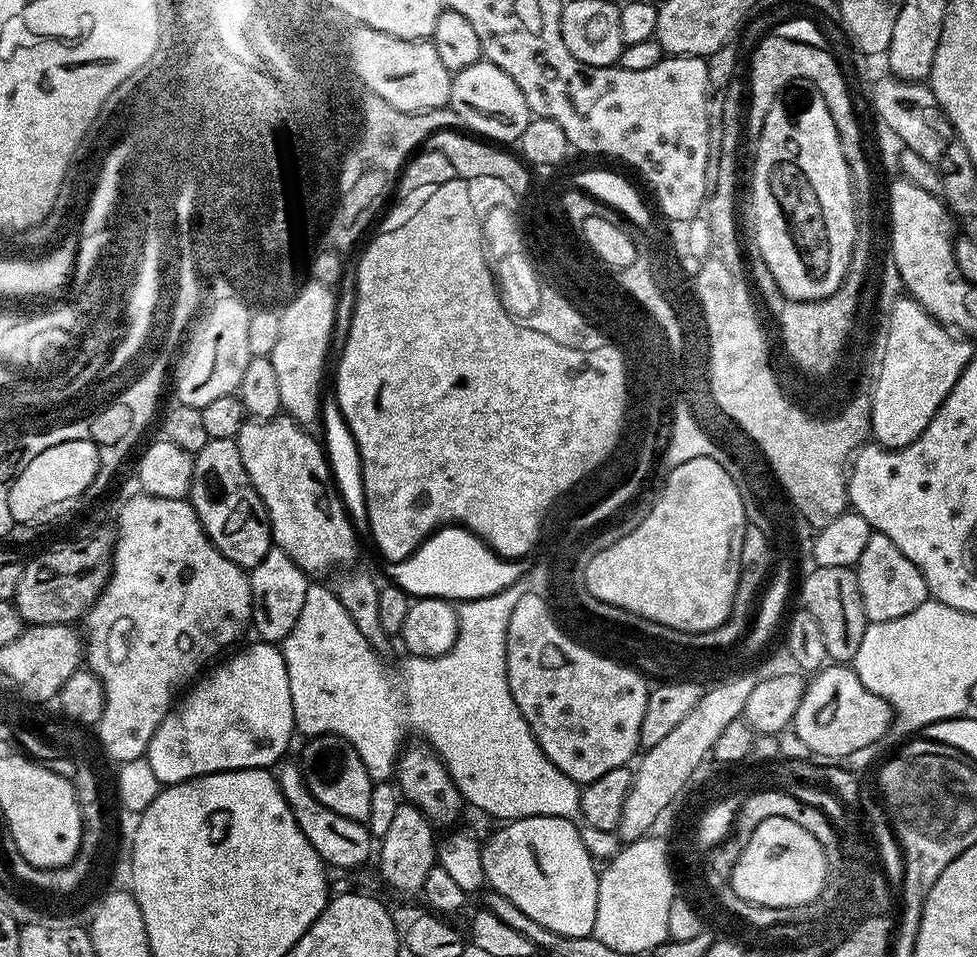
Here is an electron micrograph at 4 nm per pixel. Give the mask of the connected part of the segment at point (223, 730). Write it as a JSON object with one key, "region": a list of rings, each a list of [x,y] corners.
{"region":[[[255,643],[242,649],[237,656],[230,657],[225,664],[217,663],[203,679],[193,683],[183,693],[184,701],[182,696],[158,726],[146,758],[161,785],[186,782],[215,772],[233,772],[239,768],[271,769],[287,750],[294,737],[294,710],[284,654],[275,643]]]}

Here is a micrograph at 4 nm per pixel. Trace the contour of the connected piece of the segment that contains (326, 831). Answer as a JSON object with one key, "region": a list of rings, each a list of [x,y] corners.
{"region":[[[299,763],[283,764],[279,765],[281,768],[280,772],[278,771],[282,794],[294,814],[294,822],[302,830],[302,834],[306,834],[310,846],[314,846],[325,865],[332,867],[333,864],[336,868],[360,868],[371,856],[373,859],[374,839],[367,827],[359,820],[342,818],[342,814],[334,814],[334,810],[322,806],[322,802],[318,802],[314,794],[310,794],[304,775],[300,772]]]}

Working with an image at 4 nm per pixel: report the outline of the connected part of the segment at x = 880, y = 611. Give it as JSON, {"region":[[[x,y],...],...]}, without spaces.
{"region":[[[873,531],[870,542],[866,542],[866,550],[862,550],[862,558],[858,558],[854,566],[854,571],[862,594],[862,606],[871,623],[902,618],[918,610],[918,606],[930,599],[926,578],[922,578],[918,566],[914,566],[914,562],[910,562],[910,558],[906,558],[906,554],[902,554],[902,550],[898,550],[898,546],[894,546],[894,542],[890,542],[890,538],[886,538],[886,534],[881,532]]]}

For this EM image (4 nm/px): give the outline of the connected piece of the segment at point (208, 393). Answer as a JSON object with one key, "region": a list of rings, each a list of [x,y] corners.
{"region":[[[227,294],[208,313],[205,311],[191,325],[186,339],[183,341],[184,353],[174,364],[174,374],[176,370],[176,397],[179,403],[195,408],[204,408],[210,402],[215,402],[217,398],[231,396],[237,391],[242,382],[242,374],[246,371],[246,348],[250,348],[246,343],[246,330],[250,326],[252,312],[247,308],[245,301],[235,294]]]}

